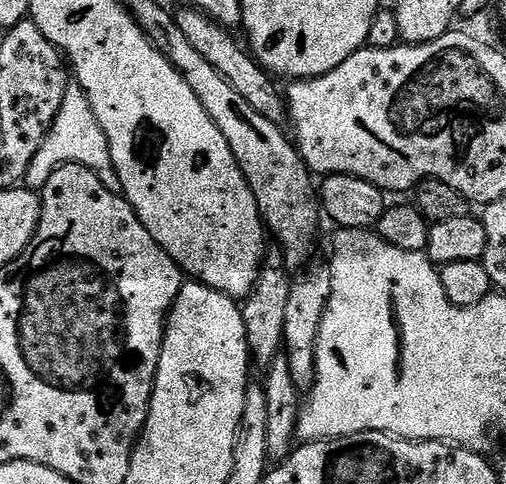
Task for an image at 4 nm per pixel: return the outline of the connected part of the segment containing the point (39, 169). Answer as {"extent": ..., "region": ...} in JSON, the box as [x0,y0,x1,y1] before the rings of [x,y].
{"extent":[24,83,121,193],"region":[[[73,83],[65,93],[63,107],[59,107],[59,115],[47,135],[47,139],[39,147],[35,159],[31,159],[31,167],[27,171],[24,184],[34,191],[44,189],[47,179],[59,167],[64,165],[82,165],[93,173],[98,173],[101,181],[112,193],[121,193],[119,175],[115,175],[115,167],[111,163],[111,151],[107,143],[107,135],[99,127],[95,115],[91,111],[89,96],[81,86]]]}

